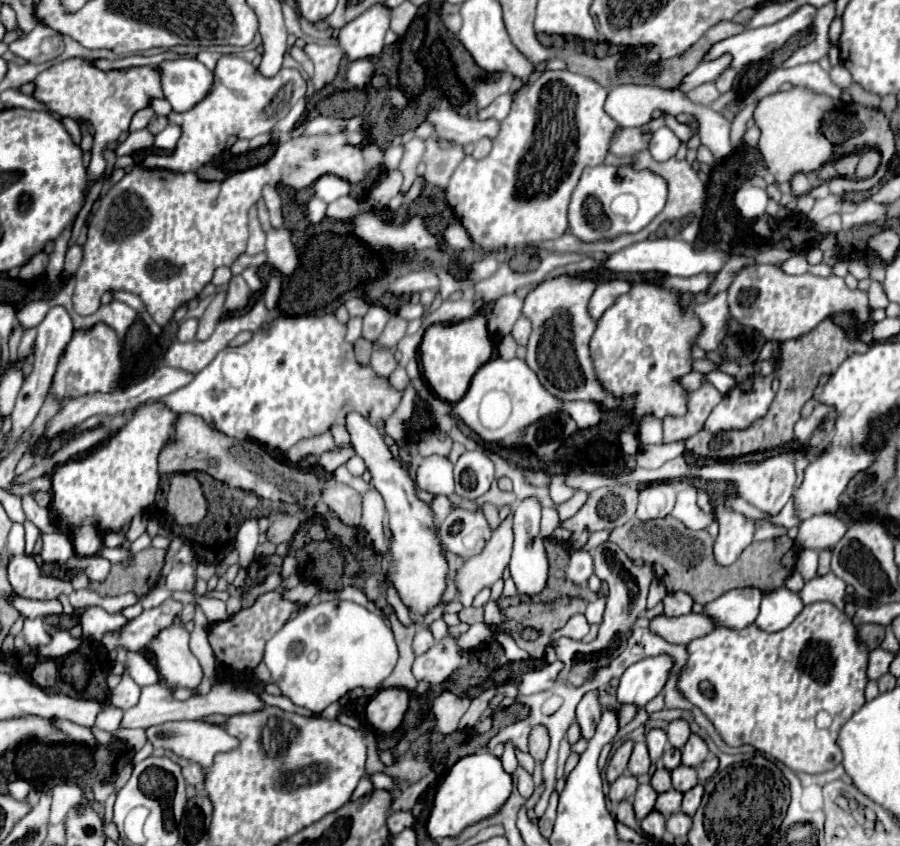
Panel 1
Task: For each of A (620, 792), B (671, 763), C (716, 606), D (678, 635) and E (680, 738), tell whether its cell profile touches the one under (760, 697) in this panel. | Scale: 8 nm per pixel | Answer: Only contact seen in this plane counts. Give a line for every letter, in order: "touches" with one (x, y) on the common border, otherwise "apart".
A: apart
B: apart
C: touches (736, 628)
D: touches (702, 636)
E: apart

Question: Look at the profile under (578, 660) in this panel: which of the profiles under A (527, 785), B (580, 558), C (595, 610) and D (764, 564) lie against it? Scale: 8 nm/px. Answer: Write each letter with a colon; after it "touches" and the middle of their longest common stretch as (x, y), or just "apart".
A: apart
B: touches (592, 562)
C: touches (604, 610)
D: touches (621, 550)

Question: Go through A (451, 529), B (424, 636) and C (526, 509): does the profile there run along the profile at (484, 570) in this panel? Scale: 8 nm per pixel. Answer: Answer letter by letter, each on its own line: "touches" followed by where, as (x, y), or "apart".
A: touches (483, 547)
B: apart
C: touches (513, 538)

